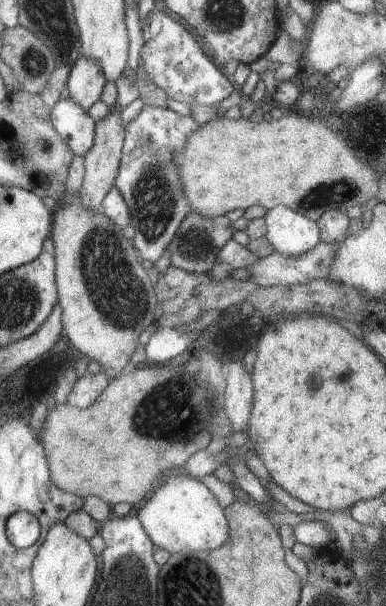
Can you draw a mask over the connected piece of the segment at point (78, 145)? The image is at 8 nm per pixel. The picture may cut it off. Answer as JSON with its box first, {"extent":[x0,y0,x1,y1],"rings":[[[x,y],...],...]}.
{"extent":[52,99,96,156],"rings":[[[61,99],[52,109],[55,127],[71,145],[76,155],[84,156],[92,149],[96,137],[96,120],[75,99]]]}

